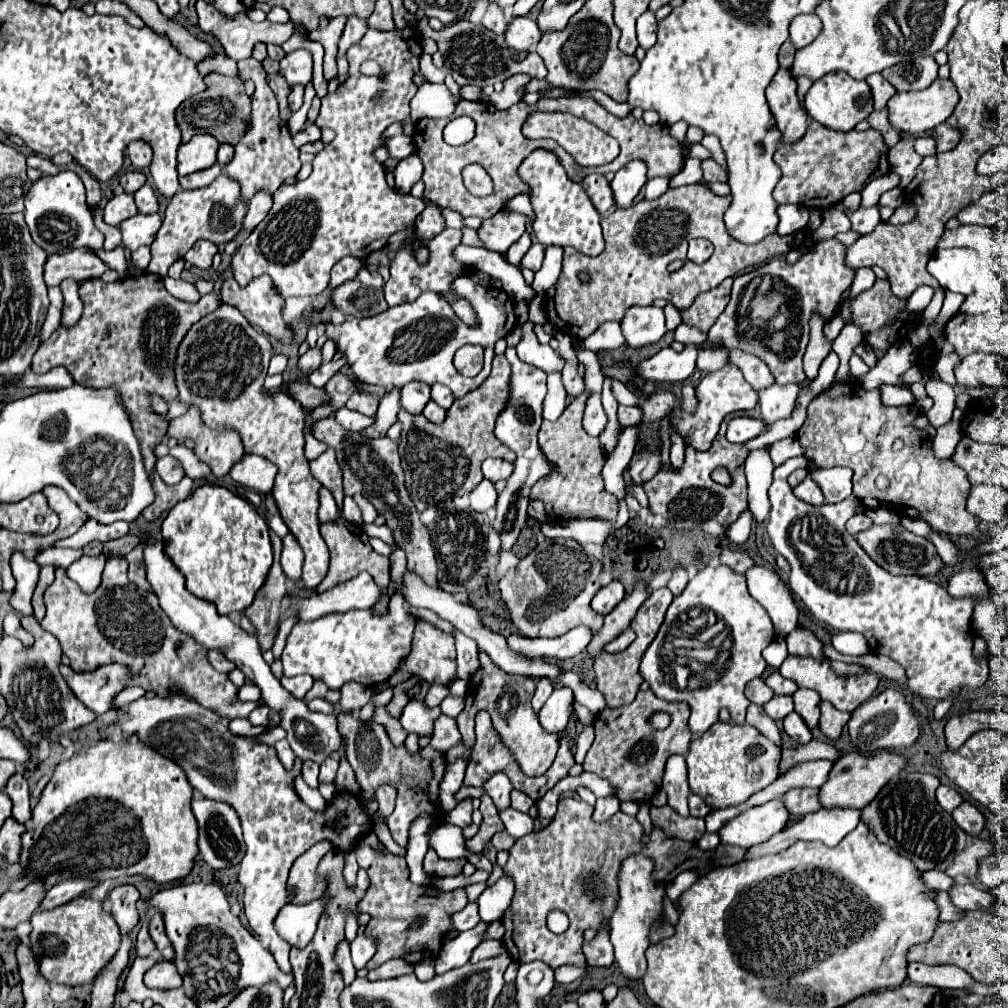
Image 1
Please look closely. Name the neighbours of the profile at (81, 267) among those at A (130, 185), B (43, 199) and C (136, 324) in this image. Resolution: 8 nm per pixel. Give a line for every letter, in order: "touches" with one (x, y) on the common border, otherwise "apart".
A: apart
B: touches (73, 249)
C: touches (90, 278)

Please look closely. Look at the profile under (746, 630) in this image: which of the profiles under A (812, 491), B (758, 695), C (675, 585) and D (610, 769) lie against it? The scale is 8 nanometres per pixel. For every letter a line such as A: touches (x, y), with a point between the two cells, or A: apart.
A: apart
B: touches (745, 687)
C: touches (682, 590)
D: touches (677, 701)

